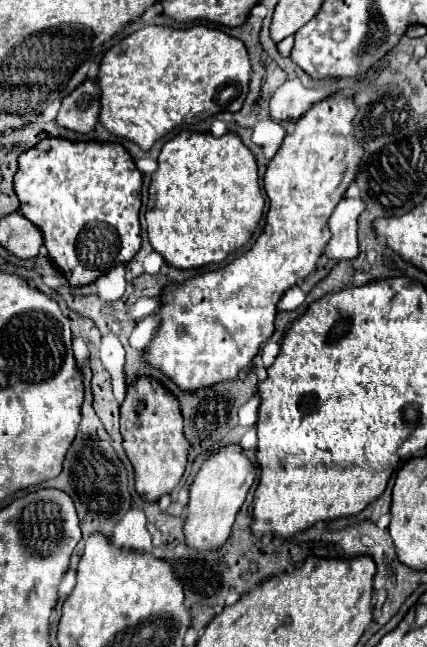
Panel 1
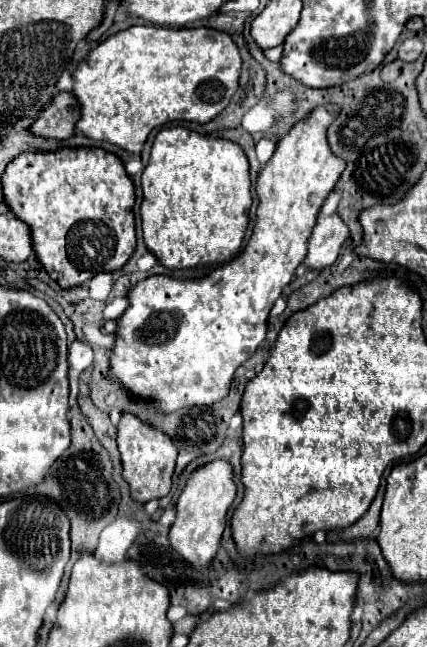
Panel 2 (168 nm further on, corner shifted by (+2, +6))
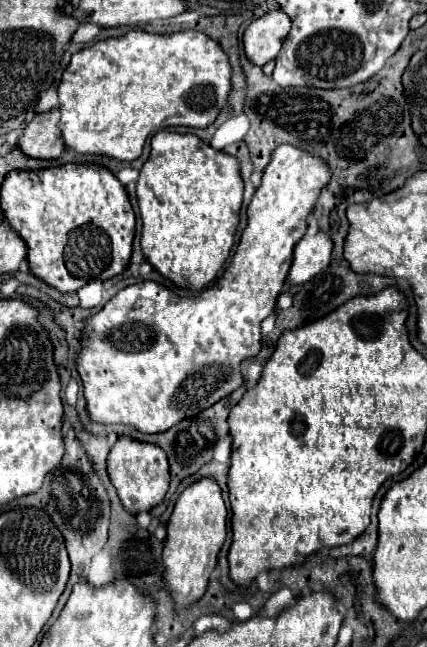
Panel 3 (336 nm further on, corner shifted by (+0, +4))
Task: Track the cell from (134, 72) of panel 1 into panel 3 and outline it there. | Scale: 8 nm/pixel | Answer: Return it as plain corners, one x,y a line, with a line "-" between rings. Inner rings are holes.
190,29
190,31
170,33
170,35
156,35
156,33
146,33
146,31
130,31
124,37
98,41
96,45
92,45
88,49
82,49
82,51
72,55
72,61
70,61
68,69
64,71
64,75
62,75
62,83
58,85
58,99
60,99
60,113
62,113
62,119
60,119
62,139
76,153
94,153
94,155
108,155
108,157
114,157
118,161
134,161
134,159
138,159
142,155
144,141
156,129
176,127
176,125
186,125
186,127
198,127
200,129
200,127
212,125
216,121
218,113
222,111
222,107
226,105
230,89
232,89
232,67
230,67
228,55
220,47
220,43
216,43
214,39
204,35
202,31

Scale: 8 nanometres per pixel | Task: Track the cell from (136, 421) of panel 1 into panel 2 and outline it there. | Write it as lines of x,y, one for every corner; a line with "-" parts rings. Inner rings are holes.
122,415
118,423
118,451
122,461
122,479
130,485
130,497
138,503
148,503
168,495
172,485
172,473
176,465
176,447
164,433
158,433
134,415

